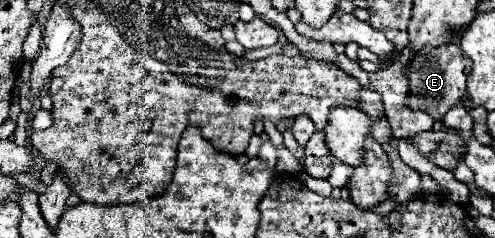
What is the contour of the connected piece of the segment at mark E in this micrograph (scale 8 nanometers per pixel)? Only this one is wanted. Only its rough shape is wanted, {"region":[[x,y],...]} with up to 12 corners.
{"region":[[458,44],[422,50],[408,106],[434,120],[462,102],[470,60]]}

